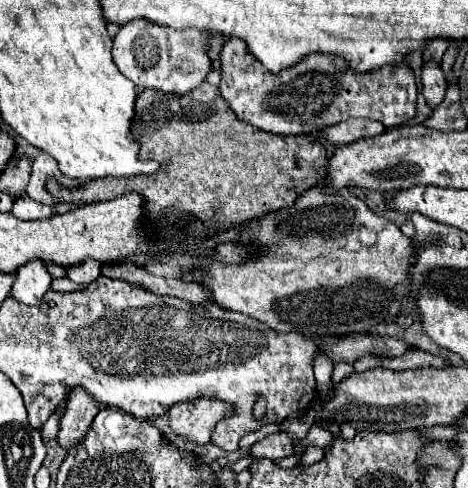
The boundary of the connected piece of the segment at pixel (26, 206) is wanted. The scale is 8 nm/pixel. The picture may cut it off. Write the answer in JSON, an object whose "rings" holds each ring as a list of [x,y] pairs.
{"rings":[[[29,195],[16,197],[11,213],[17,215],[17,219],[47,219],[49,217],[49,205],[31,199]]]}

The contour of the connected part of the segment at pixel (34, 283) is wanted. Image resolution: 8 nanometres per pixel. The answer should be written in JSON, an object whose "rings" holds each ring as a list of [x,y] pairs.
{"rings":[[[33,259],[33,263],[27,263],[25,267],[21,267],[21,271],[17,271],[11,295],[25,305],[37,305],[41,303],[49,287],[51,275],[47,271],[47,263],[41,259]]]}

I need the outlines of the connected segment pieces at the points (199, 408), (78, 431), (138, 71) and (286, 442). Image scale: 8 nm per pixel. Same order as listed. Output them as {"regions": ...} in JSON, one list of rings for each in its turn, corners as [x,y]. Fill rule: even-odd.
{"regions":[[[[191,399],[171,405],[169,425],[175,433],[189,437],[195,445],[205,445],[211,441],[211,433],[221,419],[227,419],[235,413],[235,407],[229,401],[219,399]]],[[[73,387],[71,399],[67,403],[67,411],[61,417],[59,423],[59,435],[57,441],[63,445],[63,449],[73,447],[73,441],[79,441],[85,431],[89,429],[89,423],[99,413],[101,405],[93,399],[91,393],[87,393],[83,387]]],[[[133,19],[121,27],[113,39],[113,61],[119,71],[137,83],[139,89],[159,89],[165,93],[187,93],[205,81],[211,71],[211,57],[207,55],[209,35],[199,29],[173,31],[171,27]]],[[[277,431],[251,447],[251,455],[255,459],[265,459],[265,457],[267,459],[285,459],[285,457],[291,457],[293,453],[295,453],[295,443],[291,435],[283,431]]]]}

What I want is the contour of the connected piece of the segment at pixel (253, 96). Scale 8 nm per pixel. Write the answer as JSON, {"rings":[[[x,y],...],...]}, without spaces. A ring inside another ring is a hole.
{"rings":[[[229,39],[225,47],[221,49],[221,95],[227,99],[229,107],[241,117],[243,121],[255,125],[257,129],[265,129],[277,135],[301,135],[301,133],[315,133],[325,127],[331,127],[333,123],[341,123],[351,117],[365,117],[373,121],[385,123],[385,127],[401,127],[407,125],[415,117],[415,103],[417,103],[417,83],[415,83],[415,71],[409,67],[407,61],[403,61],[399,67],[395,65],[383,65],[379,69],[373,69],[369,73],[357,73],[351,71],[347,61],[343,57],[331,57],[323,53],[309,55],[301,59],[299,63],[279,71],[271,73],[267,71],[259,59],[255,59],[243,39]]]}

